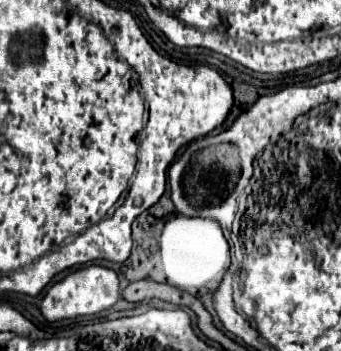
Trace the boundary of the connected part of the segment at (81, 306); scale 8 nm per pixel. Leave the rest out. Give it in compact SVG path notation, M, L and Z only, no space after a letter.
M87 265L87 267L81 267L73 273L69 273L67 277L57 281L47 291L47 295L41 301L41 313L45 315L47 321L71 319L71 317L79 317L79 315L93 315L93 313L113 307L121 299L119 291L121 291L119 275L113 269L101 267L101 265Z

